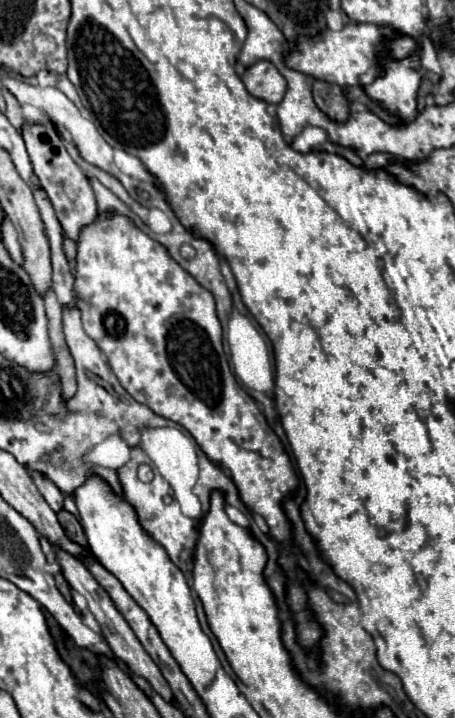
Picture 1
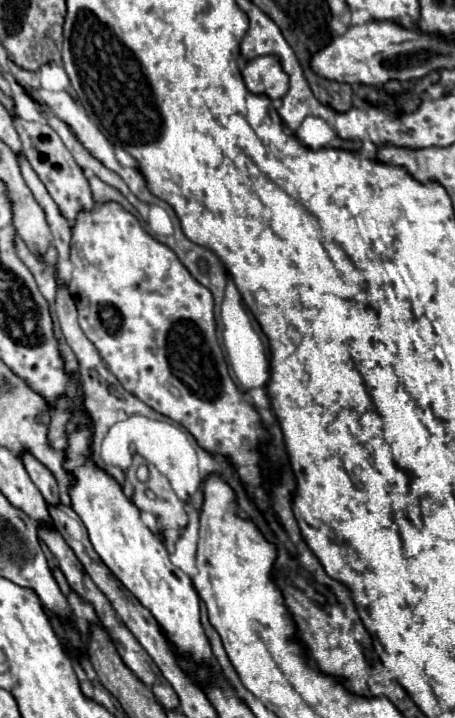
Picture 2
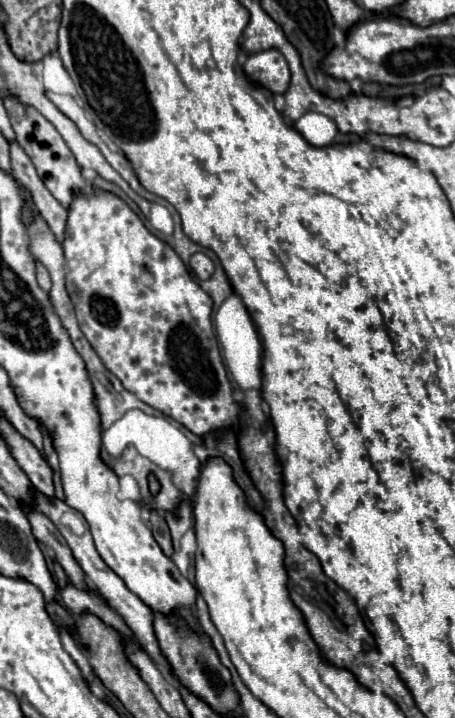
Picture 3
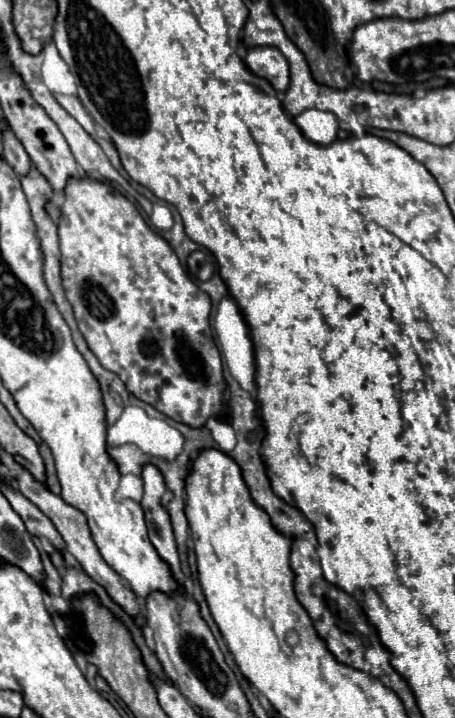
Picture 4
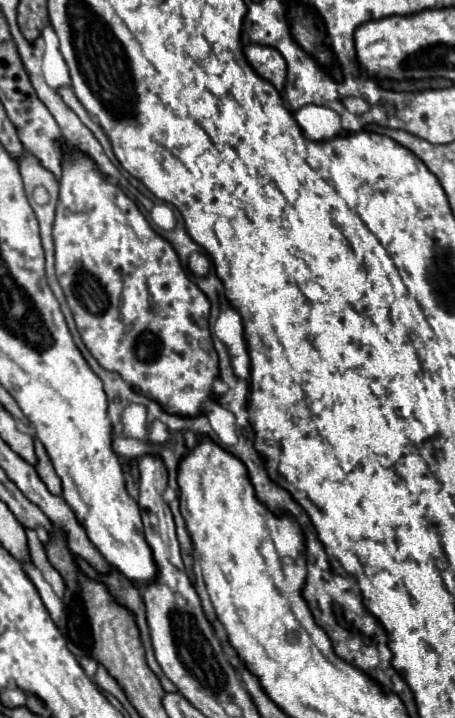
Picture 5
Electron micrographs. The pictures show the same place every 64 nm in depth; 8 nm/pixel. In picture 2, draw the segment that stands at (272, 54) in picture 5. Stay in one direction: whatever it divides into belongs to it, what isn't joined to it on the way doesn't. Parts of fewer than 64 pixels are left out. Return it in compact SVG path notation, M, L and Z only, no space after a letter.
M260 56L250 60L242 70L242 78L250 92L264 94L270 100L278 100L288 92L288 76L274 56Z

